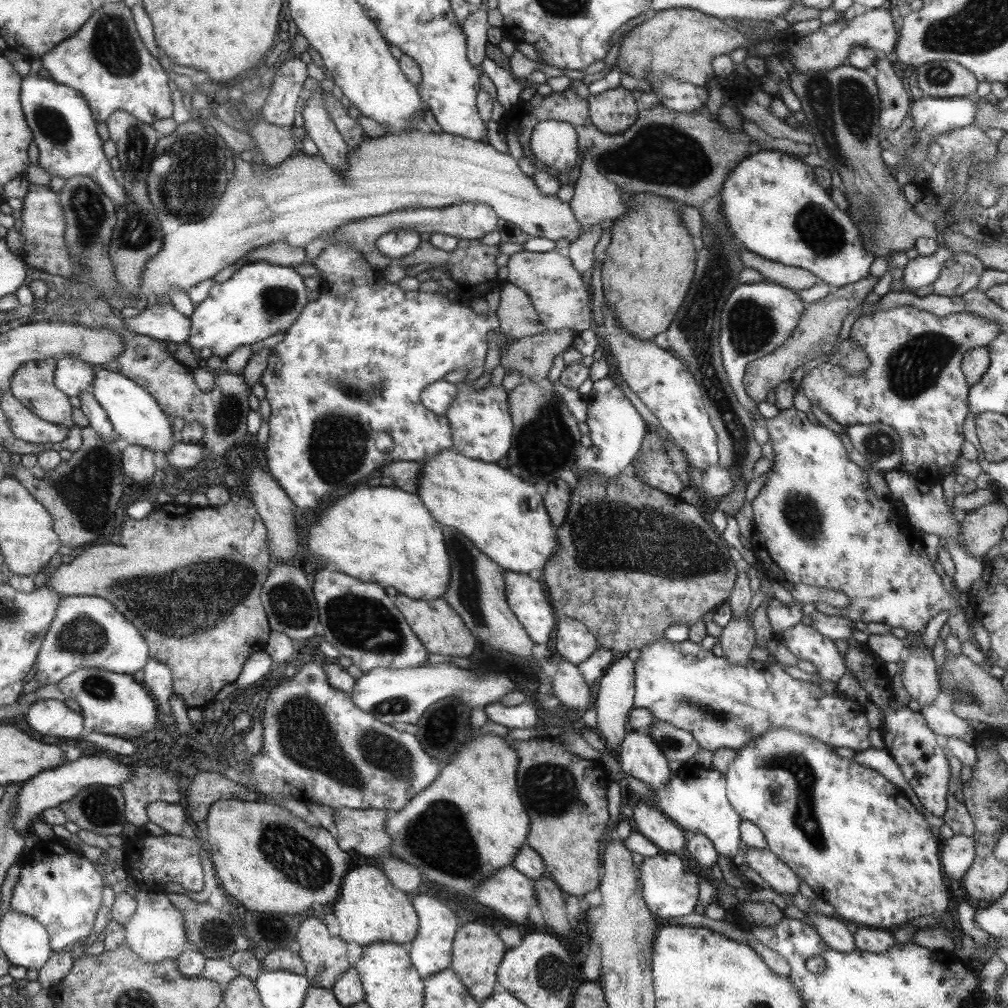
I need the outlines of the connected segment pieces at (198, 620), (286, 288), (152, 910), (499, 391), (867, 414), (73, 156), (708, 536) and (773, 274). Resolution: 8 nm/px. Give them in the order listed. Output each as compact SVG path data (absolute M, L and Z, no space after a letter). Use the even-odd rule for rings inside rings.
M231 493L229 500L221 506L211 507L191 507L185 501L174 501L163 506L154 504L154 511L145 517L145 520L127 520L118 533L121 534L119 544L105 544L92 546L83 551L78 557L69 564L60 564L56 568L47 566L42 573L48 576L46 586L51 591L65 597L71 596L99 596L105 600L111 600L127 618L129 622L138 630L138 633L145 639L148 646L148 659L155 659L169 668L172 677L172 692L177 694L187 707L207 706L213 700L215 694L226 684L234 683L243 669L243 664L254 652L261 652L266 647L267 637L273 630L269 626L267 612L260 600L260 593L264 587L264 582L268 577L273 560L267 552L265 546L265 528L257 516L256 508L253 508L251 498L245 498L243 495ZM179 576L181 576L181 588L183 590L183 602L193 602L193 604L179 604Z
M265 261L248 262L236 270L229 279L221 283L213 283L207 292L207 297L195 306L189 318L190 328L186 342L195 354L198 354L201 348L209 347L213 356L224 360L239 346L247 346L275 334L285 334L307 303L307 289L303 286L303 277L293 268L277 266Z
M140 890L132 892L136 900L136 909L126 924L127 944L129 948L140 955L145 962L161 962L165 959L176 960L183 952L183 944L188 942L187 931L184 929L184 917L176 907L169 902L164 892Z
M465 379L456 384L458 393L443 414L452 429L452 447L471 459L495 463L506 456L511 444L512 422L507 408L507 393L501 385L488 383L487 387L473 391L471 384L472 381L466 383Z
M895 306L861 314L853 322L848 340L867 354L868 368L862 373L847 374L841 365L821 363L803 376L795 392L801 392L810 404L844 428L873 424L892 426L902 438L901 470L923 484L937 484L943 466L954 468L963 442L961 422L967 416L968 398L967 390L959 390L959 362L969 350L985 347L1001 331L995 322L971 312L940 316L913 306Z
M31 73L23 78L21 89L22 106L29 127L34 134L34 142L39 148L39 165L48 174L69 181L76 176L91 176L103 191L116 202L125 206L129 200L125 187L115 178L111 160L103 150L104 139L98 132L96 116L75 88L61 85L53 80L45 80Z
M621 472L615 478L606 479L599 473L583 473L571 484L570 497L563 524L556 527L557 545L552 558L545 563L541 578L545 581L546 590L549 590L549 600L553 610L559 616L571 617L584 623L588 630L596 637L601 648L617 650L617 652L629 652L629 650L640 650L645 646L664 638L664 632L676 622L684 622L687 625L701 620L707 612L727 602L729 592L735 586L735 574L738 574L733 562L727 556L727 546L723 540L719 540L709 524L703 522L699 512L689 503L683 504L683 516L679 510L681 502L673 495L665 494L664 491L647 486L630 472Z
M741 252L741 262L745 262L745 268L757 270L764 276L765 280L791 291L805 290L805 288L813 286L818 280L808 270L759 258L751 252Z

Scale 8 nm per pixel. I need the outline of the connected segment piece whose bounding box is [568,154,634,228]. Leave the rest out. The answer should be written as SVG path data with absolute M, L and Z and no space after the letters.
M584 154L581 161L573 193L568 205L571 214L583 228L599 224L603 220L613 221L626 211L628 200L634 197L619 193L615 184L597 172L588 154Z

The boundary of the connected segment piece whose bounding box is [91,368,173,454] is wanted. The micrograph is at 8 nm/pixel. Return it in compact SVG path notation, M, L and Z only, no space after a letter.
M101 368L95 373L91 390L96 394L101 406L105 407L109 418L113 421L115 431L122 436L124 444L139 445L163 454L171 450L173 446L171 422L152 395L140 384L119 371L111 372Z

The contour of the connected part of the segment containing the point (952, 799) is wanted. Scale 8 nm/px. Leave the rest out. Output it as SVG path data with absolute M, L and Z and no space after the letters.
M950 775L950 783L946 792L946 810L942 817L944 823L953 831L954 835L963 835L972 838L974 824L969 816L962 795L965 784L958 783Z

